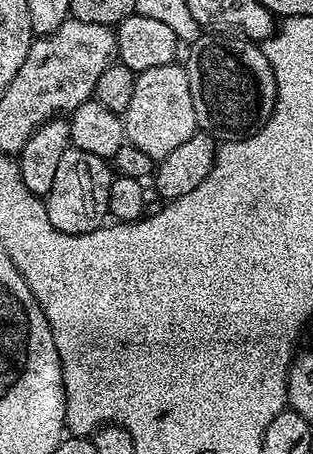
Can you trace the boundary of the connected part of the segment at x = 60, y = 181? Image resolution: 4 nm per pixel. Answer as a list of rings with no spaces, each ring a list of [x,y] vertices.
[[[72,147],[63,151],[63,159],[59,159],[59,167],[55,170],[55,183],[51,183],[51,191],[45,201],[45,210],[51,223],[67,235],[83,235],[102,228],[103,222],[109,217],[109,192],[114,176],[110,162],[104,157]]]

